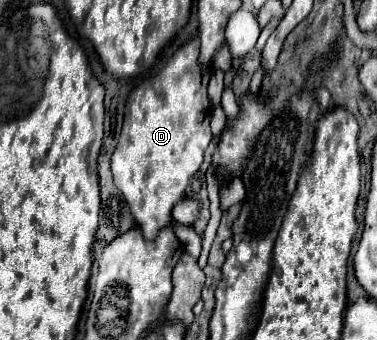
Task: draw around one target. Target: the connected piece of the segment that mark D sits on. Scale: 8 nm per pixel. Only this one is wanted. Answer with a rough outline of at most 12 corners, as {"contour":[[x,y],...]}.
{"contour":[[199,39],[131,91],[111,173],[171,223],[213,135]]}

